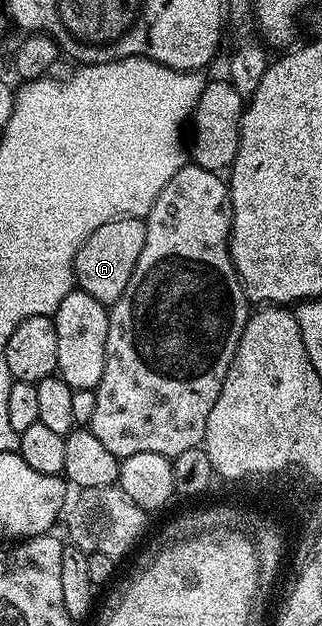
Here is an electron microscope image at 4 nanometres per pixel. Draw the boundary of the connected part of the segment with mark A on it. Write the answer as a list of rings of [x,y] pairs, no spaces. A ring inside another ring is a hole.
[[[121,216],[118,220],[107,222],[83,242],[79,254],[75,254],[73,278],[76,287],[82,292],[91,294],[100,304],[112,306],[127,290],[127,282],[131,282],[131,270],[135,270],[135,262],[139,262],[139,254],[143,254],[145,241],[145,222],[139,216]]]

